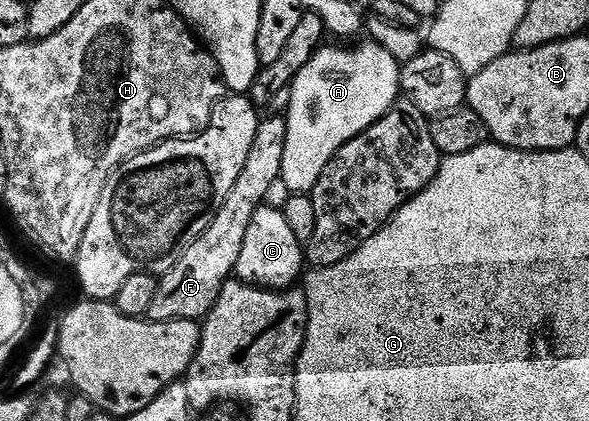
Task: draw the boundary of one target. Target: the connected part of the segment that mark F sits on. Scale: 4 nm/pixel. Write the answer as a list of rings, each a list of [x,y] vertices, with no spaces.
[[[282,114],[260,118],[257,138],[249,148],[249,158],[245,160],[245,169],[241,169],[225,205],[217,209],[213,221],[177,257],[177,261],[168,271],[158,276],[157,293],[153,296],[153,305],[149,305],[146,318],[152,321],[173,321],[174,319],[193,319],[202,321],[213,309],[221,289],[235,274],[237,257],[241,257],[241,244],[245,242],[245,232],[253,213],[267,202],[269,185],[283,174],[281,161],[285,157],[285,137],[287,121]]]

